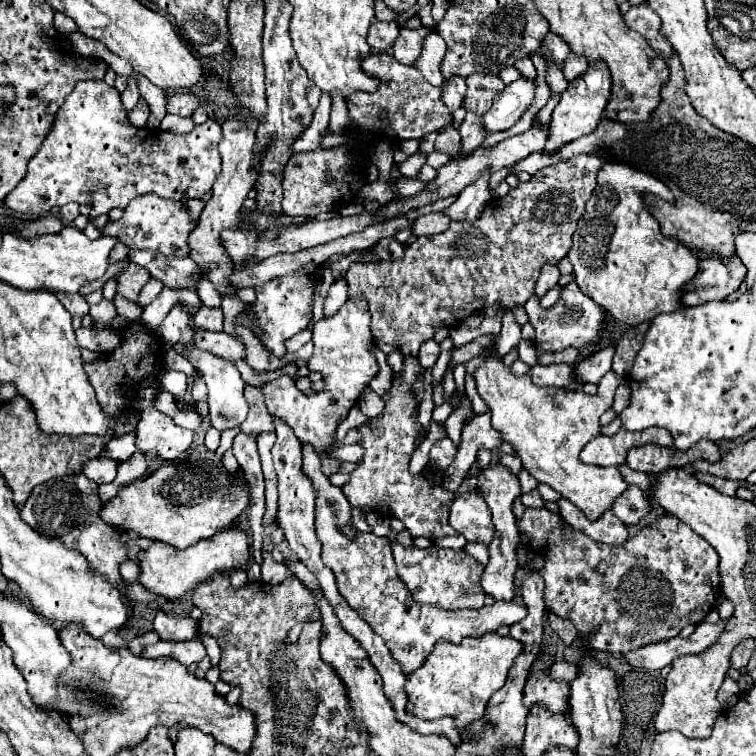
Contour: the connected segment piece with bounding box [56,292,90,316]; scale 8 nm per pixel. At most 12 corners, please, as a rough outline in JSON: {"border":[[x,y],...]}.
{"border":[[56,292],[70,314],[86,316],[88,304],[80,294]]}

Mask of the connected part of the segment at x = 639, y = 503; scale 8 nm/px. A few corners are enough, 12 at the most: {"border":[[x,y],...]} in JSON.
{"border":[[628,486],[612,504],[624,524],[636,524],[650,510],[644,492]]}

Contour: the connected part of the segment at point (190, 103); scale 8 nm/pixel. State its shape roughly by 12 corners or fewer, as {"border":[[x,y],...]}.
{"border":[[174,94],[168,98],[170,114],[192,116],[200,98],[194,94]]}

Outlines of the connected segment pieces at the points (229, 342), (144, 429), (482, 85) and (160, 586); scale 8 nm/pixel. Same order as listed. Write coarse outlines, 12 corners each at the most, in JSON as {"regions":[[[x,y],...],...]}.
{"regions":[[[196,328],[196,346],[230,362],[246,360],[246,344],[226,332]],[[144,386],[132,407],[141,412],[136,448],[178,460],[194,432],[156,410],[163,387]],[[494,74],[466,78],[466,110],[488,112],[504,82]],[[222,530],[186,550],[154,542],[140,582],[168,600],[246,568],[248,534]]]}

